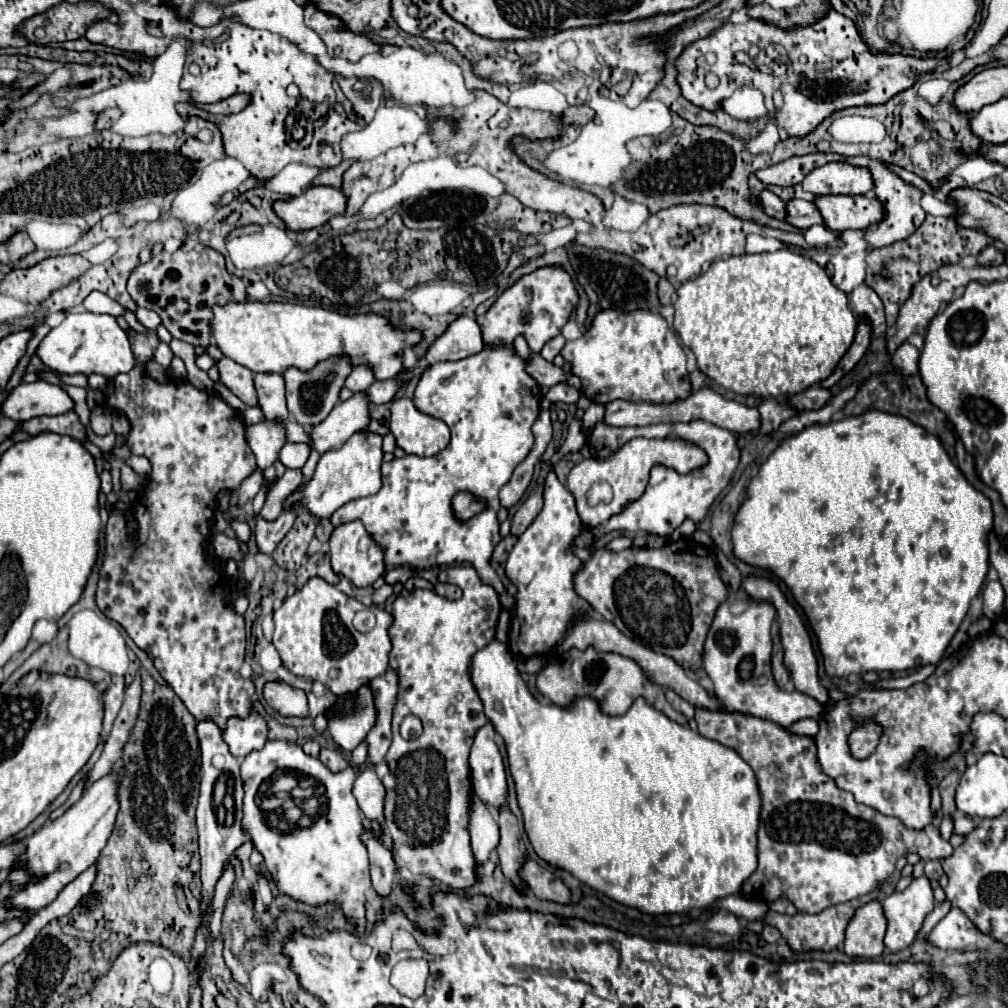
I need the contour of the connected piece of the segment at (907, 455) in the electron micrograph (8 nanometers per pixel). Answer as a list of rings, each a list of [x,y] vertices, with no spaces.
[[[867,410],[859,416],[833,420],[829,424],[813,424],[793,436],[783,438],[779,446],[769,454],[769,458],[759,466],[757,476],[751,478],[747,486],[747,498],[741,502],[733,518],[731,542],[735,558],[743,560],[749,566],[765,568],[785,582],[795,602],[803,608],[809,626],[817,636],[827,676],[847,678],[849,674],[865,674],[871,670],[901,672],[941,662],[953,634],[969,610],[969,602],[979,594],[989,570],[987,534],[991,530],[991,524],[993,510],[989,498],[967,482],[959,468],[949,460],[937,436],[929,434],[925,428],[913,424],[903,416],[887,414],[881,410]]]

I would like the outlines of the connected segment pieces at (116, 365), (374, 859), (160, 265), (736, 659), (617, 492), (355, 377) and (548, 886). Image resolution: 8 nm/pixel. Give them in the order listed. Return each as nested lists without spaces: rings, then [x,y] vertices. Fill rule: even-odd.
[[[69,312],[65,320],[53,328],[37,346],[35,354],[41,362],[57,374],[101,374],[113,378],[115,374],[129,372],[135,366],[129,338],[117,320],[109,314],[93,312]]]
[[[367,828],[363,834],[363,842],[369,850],[369,860],[371,860],[371,880],[373,888],[379,896],[387,898],[391,894],[391,884],[395,880],[395,862],[391,852],[371,836],[371,830]]]
[[[179,246],[175,252],[161,250],[149,262],[135,266],[127,280],[127,292],[137,306],[157,312],[173,338],[203,348],[211,344],[211,308],[215,304],[247,300],[243,280],[229,274],[223,254],[207,246]]]
[[[743,590],[731,594],[731,598],[719,606],[711,630],[705,640],[703,668],[713,682],[713,694],[721,702],[721,708],[727,712],[741,712],[771,720],[783,728],[789,728],[801,718],[819,718],[823,706],[807,694],[801,692],[783,692],[775,686],[775,680],[769,668],[771,660],[771,624],[775,620],[775,608],[769,602],[753,602]],[[735,598],[747,600],[747,610],[743,614],[731,614],[729,606]],[[745,664],[745,666],[743,666]],[[757,676],[767,676],[765,684],[753,682]]]
[[[633,438],[631,442],[627,442],[617,454],[613,454],[611,458],[605,460],[595,460],[595,458],[587,458],[581,460],[579,464],[575,464],[567,476],[567,488],[571,490],[571,494],[575,496],[577,502],[577,512],[579,518],[583,520],[583,524],[591,530],[603,522],[607,522],[613,514],[621,512],[623,506],[629,500],[637,500],[647,486],[649,480],[649,472],[655,464],[665,464],[667,468],[677,470],[679,474],[687,474],[693,468],[699,468],[707,462],[707,456],[701,448],[693,446],[691,442],[683,442],[683,440],[647,440],[647,438]],[[597,480],[605,480],[611,484],[613,488],[613,500],[609,504],[597,504],[597,506],[589,506],[585,502],[585,494],[589,492],[589,488],[597,482]]]
[[[361,364],[357,366],[349,378],[345,380],[345,386],[351,390],[351,392],[359,392],[359,390],[367,390],[371,384],[375,382],[375,376],[373,376],[373,370],[369,364]]]
[[[527,860],[523,870],[521,870],[521,876],[523,876],[525,886],[537,898],[557,902],[557,904],[571,904],[569,888],[557,876],[553,876],[553,872],[549,872],[547,868],[539,866],[537,862]]]

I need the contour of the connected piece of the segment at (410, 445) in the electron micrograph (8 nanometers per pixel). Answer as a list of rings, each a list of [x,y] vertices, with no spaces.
[[[409,398],[393,400],[389,430],[397,446],[415,456],[435,456],[449,444],[447,424],[419,412]]]

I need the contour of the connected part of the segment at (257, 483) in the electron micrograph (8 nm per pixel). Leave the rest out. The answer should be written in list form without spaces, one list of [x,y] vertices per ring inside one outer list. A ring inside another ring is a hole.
[[[255,470],[255,472],[241,484],[241,488],[237,490],[237,494],[239,494],[237,506],[243,508],[247,502],[251,502],[251,500],[255,498],[255,494],[261,490],[261,486],[263,486],[263,472],[261,472],[261,470]]]

